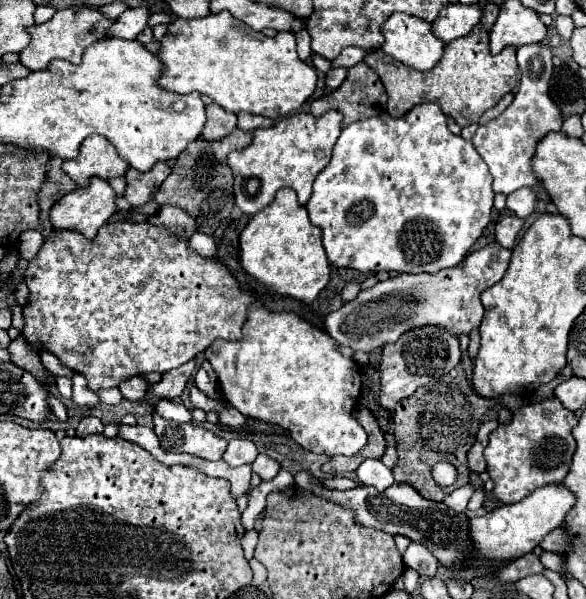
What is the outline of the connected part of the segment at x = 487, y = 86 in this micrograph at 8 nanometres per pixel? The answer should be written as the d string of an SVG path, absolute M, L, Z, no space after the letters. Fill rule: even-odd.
M477 24L465 38L457 38L445 44L441 60L427 72L413 70L381 50L373 50L365 56L365 62L377 70L381 82L385 84L389 104L389 116L403 116L415 104L421 102L439 102L445 116L451 116L459 126L469 126L479 122L481 114L493 108L505 94L511 94L517 88L519 70L515 62L515 48L507 46L499 54L489 52L489 34Z

